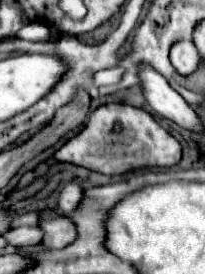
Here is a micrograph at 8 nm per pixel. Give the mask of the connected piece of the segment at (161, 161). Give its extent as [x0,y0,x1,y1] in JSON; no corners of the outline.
[55,103,181,175]

